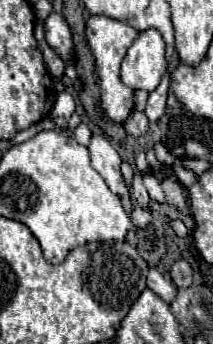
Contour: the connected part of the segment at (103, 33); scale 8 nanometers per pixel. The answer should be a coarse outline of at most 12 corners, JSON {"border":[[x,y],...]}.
{"border":[[89,16],[85,40],[95,56],[99,108],[115,124],[134,109],[119,68],[139,32]]}

